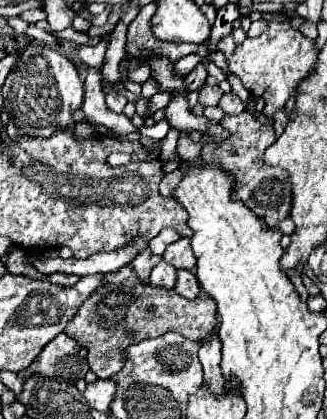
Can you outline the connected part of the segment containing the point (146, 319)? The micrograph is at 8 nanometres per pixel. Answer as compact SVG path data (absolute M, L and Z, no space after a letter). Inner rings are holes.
M127 264L119 268L117 274L107 276L105 284L81 304L71 326L65 328L65 334L89 350L89 366L99 378L111 378L125 366L127 348L139 340L163 336L165 332L179 332L189 340L205 340L215 328L217 304L211 296L187 300L175 292L141 284L131 264Z

